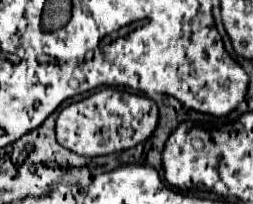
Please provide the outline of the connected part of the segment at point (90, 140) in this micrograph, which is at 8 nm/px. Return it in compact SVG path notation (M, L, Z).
M101 89L61 109L57 117L57 141L59 145L77 155L109 155L135 147L137 143L151 137L157 127L157 121L159 109L153 99L119 89Z

